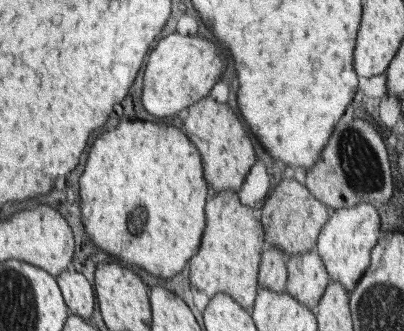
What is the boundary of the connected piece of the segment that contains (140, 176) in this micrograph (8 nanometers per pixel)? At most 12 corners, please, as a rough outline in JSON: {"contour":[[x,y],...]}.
{"contour":[[121,121],[80,183],[93,244],[158,278],[198,254],[209,185],[183,128]]}

